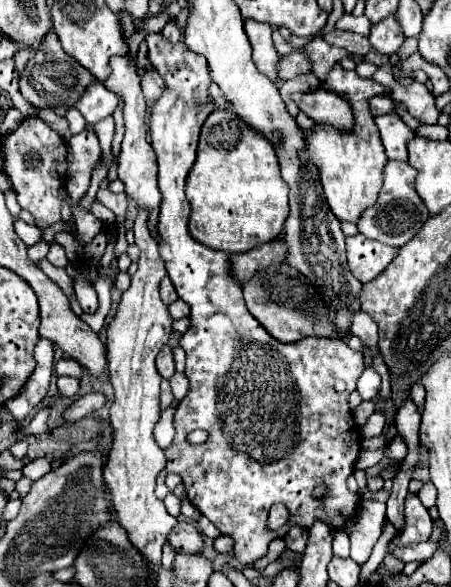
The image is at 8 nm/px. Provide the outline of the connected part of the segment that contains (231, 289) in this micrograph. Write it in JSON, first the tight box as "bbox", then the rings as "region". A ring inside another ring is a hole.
{"bbox":[146,34,364,564],"region":[[[148,34],[146,42],[152,58],[150,62],[166,80],[166,90],[162,98],[152,106],[150,114],[150,138],[158,158],[158,186],[162,192],[156,224],[158,246],[178,296],[190,306],[190,328],[180,338],[180,346],[186,352],[184,374],[190,380],[190,388],[174,412],[176,436],[174,442],[164,450],[168,464],[158,474],[156,496],[164,500],[164,478],[168,474],[178,474],[184,482],[190,502],[210,522],[214,522],[222,534],[234,538],[234,554],[238,560],[242,564],[252,564],[266,554],[270,540],[286,536],[292,524],[310,528],[316,518],[326,516],[326,520],[332,520],[340,530],[356,512],[360,496],[348,490],[346,478],[354,472],[362,436],[354,424],[348,396],[356,390],[356,382],[364,372],[364,360],[360,352],[350,350],[342,340],[316,336],[308,336],[292,344],[274,340],[274,336],[270,336],[266,328],[262,328],[262,324],[248,312],[242,298],[242,286],[230,272],[230,254],[206,248],[190,236],[190,202],[184,194],[184,188],[188,172],[196,160],[200,126],[214,110],[208,104],[204,106],[208,100],[208,84],[212,80],[206,72],[206,60],[202,60],[202,56],[194,56],[194,52],[190,52],[184,42],[170,44],[160,34]],[[196,428],[202,428],[210,434],[206,444],[198,448],[186,442],[188,432]],[[320,482],[326,482],[330,492],[324,498],[312,498],[312,488]],[[278,502],[288,508],[290,522],[280,530],[270,530],[268,512]]]}

